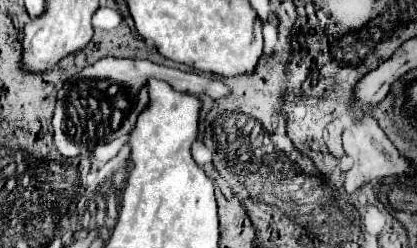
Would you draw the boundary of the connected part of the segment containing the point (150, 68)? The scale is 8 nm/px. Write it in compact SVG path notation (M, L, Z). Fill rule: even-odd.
M105 57L90 67L84 67L74 79L66 81L58 91L56 111L54 111L54 141L56 149L64 157L76 157L86 151L92 151L104 141L112 141L120 135L126 135L136 123L142 109L148 107L148 79L162 79L180 93L188 95L208 95L212 99L226 97L230 89L212 77L186 73L170 67L156 65L149 60Z

